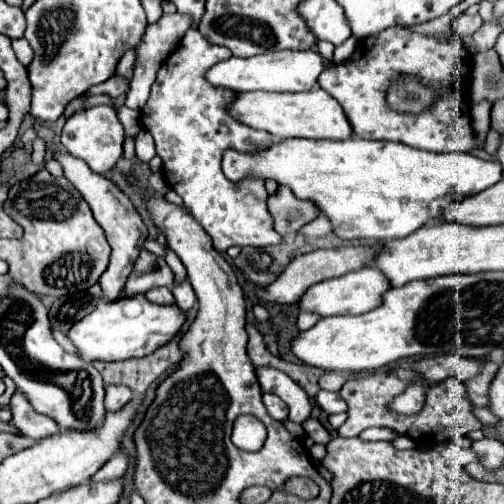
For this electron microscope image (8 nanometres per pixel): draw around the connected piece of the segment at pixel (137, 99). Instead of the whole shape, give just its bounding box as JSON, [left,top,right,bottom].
[125,13,191,109]

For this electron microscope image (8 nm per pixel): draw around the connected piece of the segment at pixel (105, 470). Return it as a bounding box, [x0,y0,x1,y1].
[89,453,129,483]

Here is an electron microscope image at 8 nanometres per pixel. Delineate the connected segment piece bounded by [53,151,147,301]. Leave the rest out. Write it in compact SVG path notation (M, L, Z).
M57 151L53 155L53 159L61 163L67 181L71 181L75 185L75 189L79 189L83 199L91 205L95 221L105 231L105 237L111 245L111 257L109 257L109 267L105 269L105 273L99 279L99 285L103 289L105 301L115 301L121 297L121 289L123 289L129 273L133 271L133 263L137 259L137 253L143 249L143 241L147 239L147 227L145 227L141 215L137 213L137 209L133 207L131 199L113 181L109 181L103 175L93 173L83 159L73 157L71 153L61 153L61 151Z

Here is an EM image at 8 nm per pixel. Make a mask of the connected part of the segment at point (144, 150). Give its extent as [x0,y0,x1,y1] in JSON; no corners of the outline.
[135,131,155,161]

